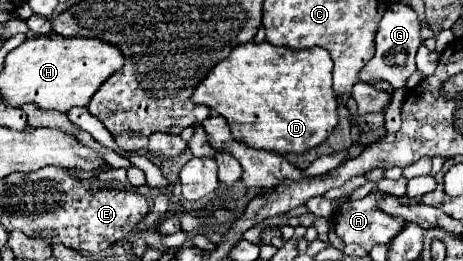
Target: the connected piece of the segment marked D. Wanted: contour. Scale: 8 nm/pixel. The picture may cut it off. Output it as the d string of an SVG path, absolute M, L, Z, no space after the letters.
M244 43L220 61L190 97L222 115L236 141L280 155L306 153L324 143L338 125L338 99L332 89L332 59L326 49L286 49L270 43Z

